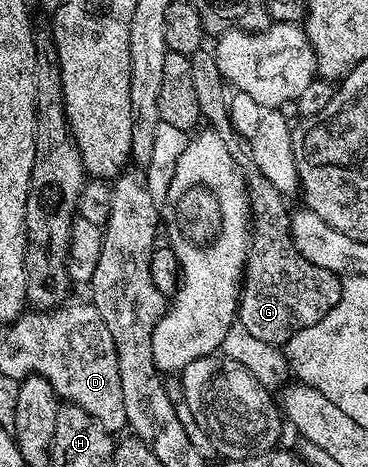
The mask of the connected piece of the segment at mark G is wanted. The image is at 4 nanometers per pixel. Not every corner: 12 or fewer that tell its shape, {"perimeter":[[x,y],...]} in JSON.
{"perimeter":[[215,52],[192,54],[200,116],[248,193],[238,321],[284,347],[340,302],[294,247],[285,194],[232,126]]}

